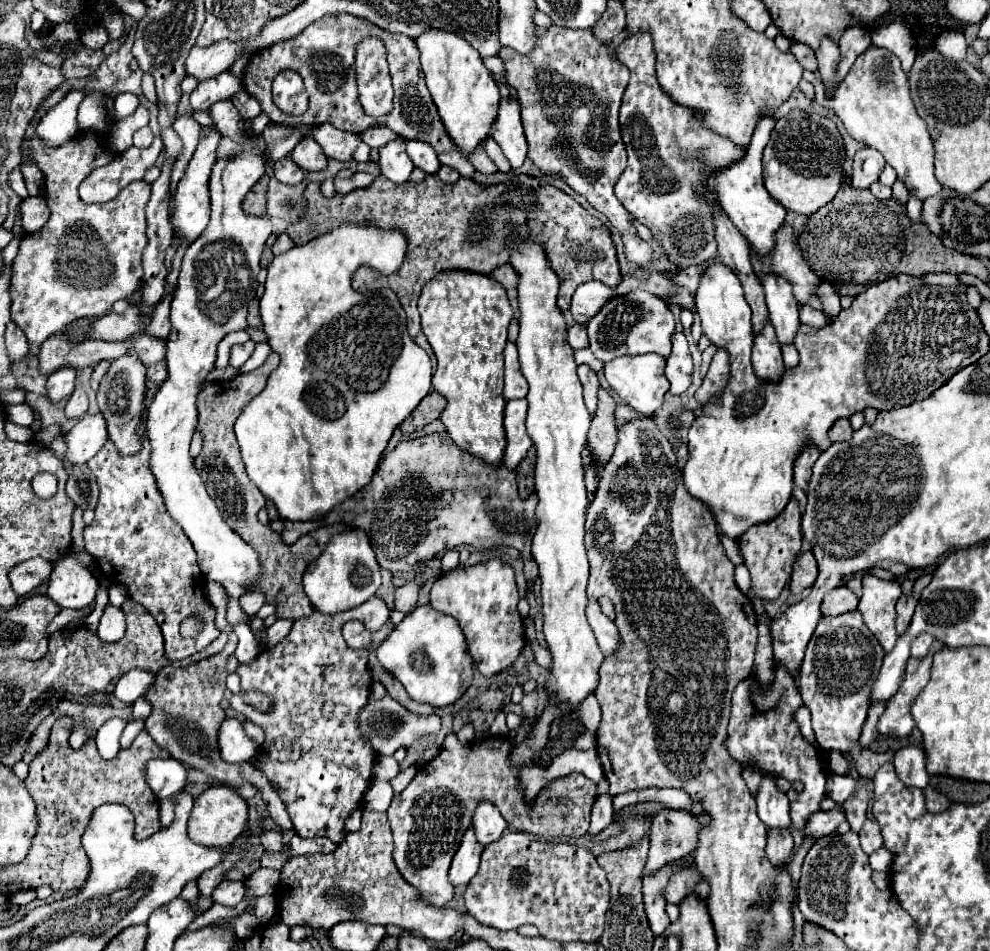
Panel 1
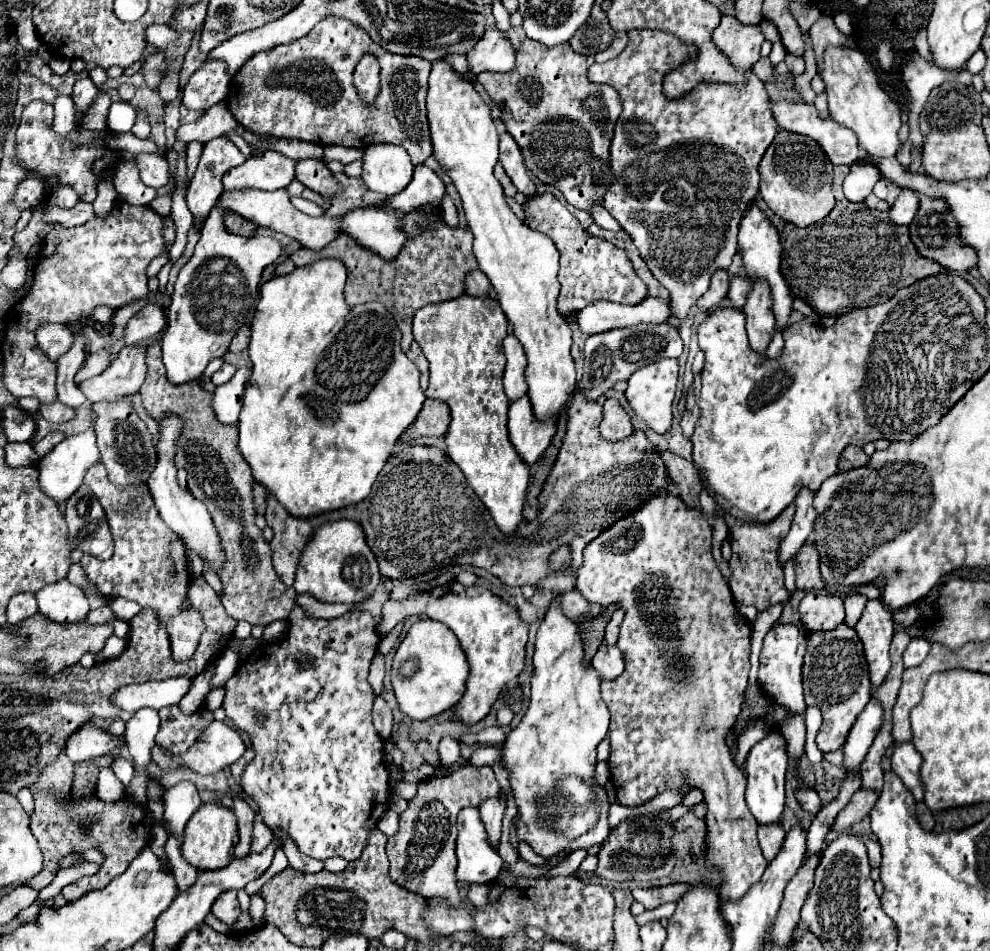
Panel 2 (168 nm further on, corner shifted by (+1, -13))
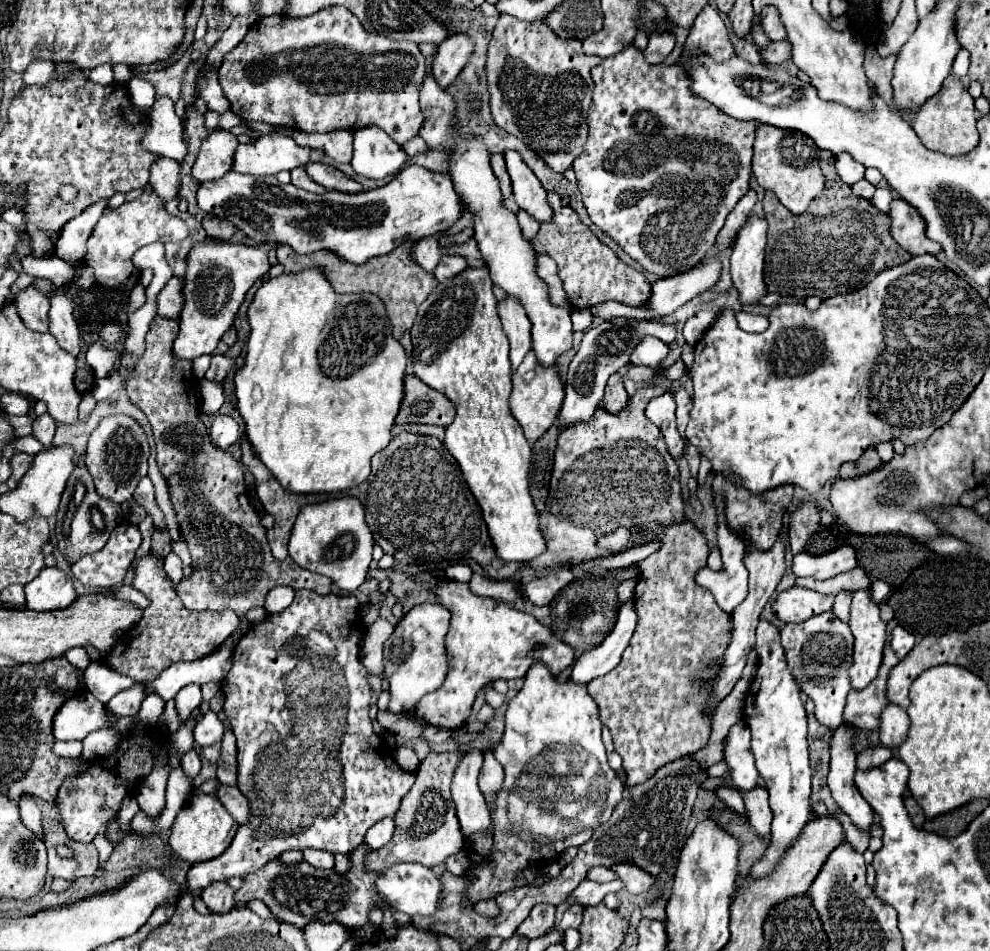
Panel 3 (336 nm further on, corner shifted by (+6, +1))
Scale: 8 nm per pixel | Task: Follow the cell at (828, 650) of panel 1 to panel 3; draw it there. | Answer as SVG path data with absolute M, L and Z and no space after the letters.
M824 612L800 624L786 624L782 628L782 646L786 650L790 672L796 678L800 690L814 700L816 720L830 730L836 730L842 724L842 710L850 692L848 670L852 662L852 644L854 638L848 624L838 620L834 612Z

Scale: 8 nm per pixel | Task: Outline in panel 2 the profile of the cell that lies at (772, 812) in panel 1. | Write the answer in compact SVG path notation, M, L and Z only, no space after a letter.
M779 730L769 732L761 742L757 742L743 766L743 774L747 778L747 790L745 790L745 800L751 810L751 814L757 818L761 824L773 824L781 820L781 812L785 808L785 770L787 770L787 760L783 760L785 754L785 744L781 742L783 738L779 736Z

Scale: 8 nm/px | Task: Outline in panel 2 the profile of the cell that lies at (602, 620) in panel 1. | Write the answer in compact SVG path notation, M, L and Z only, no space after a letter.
M577 590L561 594L559 596L559 604L563 608L563 614L567 618L573 618L579 624L583 624L585 616L591 616L591 612L589 612L589 600L585 600Z

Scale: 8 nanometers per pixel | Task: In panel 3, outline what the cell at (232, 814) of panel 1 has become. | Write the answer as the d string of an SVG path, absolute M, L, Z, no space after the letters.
M194 792L190 802L178 812L172 828L170 828L170 848L174 854L178 854L182 860L188 864L204 862L210 858L220 856L232 842L234 832L236 832L236 822L230 812L224 810L222 802L214 794L204 794L204 792Z

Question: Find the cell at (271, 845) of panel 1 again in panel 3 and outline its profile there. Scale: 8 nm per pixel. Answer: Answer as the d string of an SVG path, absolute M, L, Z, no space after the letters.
M220 786L216 796L220 798L220 802L226 806L226 810L234 816L234 820L238 824L248 824L248 818L252 816L252 810L250 810L250 804L248 804L246 796L236 786Z

